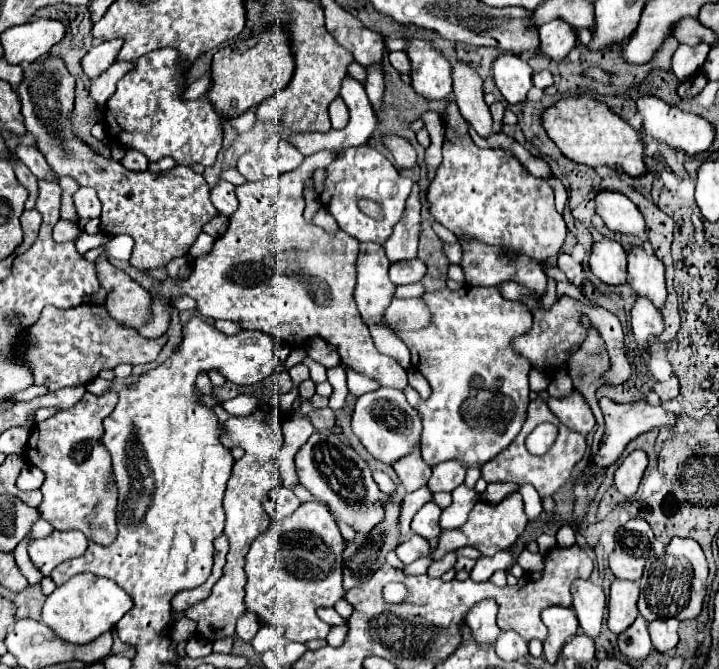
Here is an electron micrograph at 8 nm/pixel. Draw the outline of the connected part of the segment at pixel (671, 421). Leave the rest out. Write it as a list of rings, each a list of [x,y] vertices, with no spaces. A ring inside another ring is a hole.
[[[603,397],[603,399],[599,401],[599,407],[601,407],[603,419],[605,419],[605,433],[603,433],[603,437],[601,437],[601,443],[599,443],[597,453],[595,453],[593,459],[591,459],[593,471],[589,473],[589,477],[587,477],[587,481],[585,481],[587,485],[593,483],[593,475],[595,475],[599,469],[607,469],[609,465],[613,465],[613,463],[621,457],[625,445],[627,445],[631,439],[635,439],[637,435],[641,435],[641,433],[645,433],[645,431],[661,429],[661,427],[669,427],[669,425],[675,425],[675,423],[677,423],[677,417],[675,417],[673,413],[669,413],[669,411],[663,409],[661,405],[653,407],[653,405],[649,405],[647,401],[637,401],[637,403],[629,403],[629,405],[619,405],[619,403],[613,403],[611,399]]]

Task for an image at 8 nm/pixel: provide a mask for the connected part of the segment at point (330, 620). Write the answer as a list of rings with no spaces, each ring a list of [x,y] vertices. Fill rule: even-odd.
[[[323,607],[323,609],[317,609],[317,615],[321,621],[325,621],[327,625],[341,625],[345,623],[343,617],[333,609],[333,607]]]

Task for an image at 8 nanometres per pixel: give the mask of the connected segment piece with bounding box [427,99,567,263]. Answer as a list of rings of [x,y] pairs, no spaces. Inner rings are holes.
[[[453,99],[443,111],[443,123],[443,163],[427,193],[435,219],[457,237],[469,235],[483,243],[509,247],[539,263],[557,255],[567,227],[555,209],[553,187],[533,177],[511,151],[477,147],[469,137],[469,123],[461,117]]]

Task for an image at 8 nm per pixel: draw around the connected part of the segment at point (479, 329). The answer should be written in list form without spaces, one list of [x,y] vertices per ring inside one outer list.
[[[463,287],[459,291],[443,289],[427,293],[427,303],[435,313],[435,319],[429,327],[421,331],[397,331],[397,337],[409,347],[417,371],[429,381],[433,391],[427,401],[421,401],[417,405],[423,423],[423,461],[431,467],[449,459],[459,459],[465,467],[483,465],[511,445],[511,441],[519,435],[527,419],[527,375],[531,363],[511,347],[511,341],[519,335],[525,335],[531,329],[531,311],[519,301],[503,299],[499,287]]]

